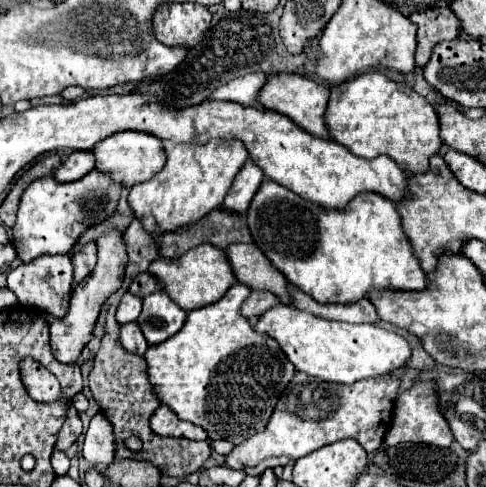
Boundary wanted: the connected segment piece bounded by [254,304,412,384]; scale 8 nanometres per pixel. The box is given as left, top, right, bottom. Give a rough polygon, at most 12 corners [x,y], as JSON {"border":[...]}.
{"border":[[288,304],[254,330],[296,370],[336,384],[392,374],[408,340]]}

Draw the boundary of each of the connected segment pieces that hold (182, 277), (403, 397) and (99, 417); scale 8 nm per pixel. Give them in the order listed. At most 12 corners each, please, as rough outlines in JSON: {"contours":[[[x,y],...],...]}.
{"contours":[[[196,246],[148,272],[186,312],[236,282],[224,250]],[[433,382],[395,401],[388,446],[448,448],[452,432]],[[96,414],[84,434],[82,456],[94,466],[114,460],[112,424]]]}

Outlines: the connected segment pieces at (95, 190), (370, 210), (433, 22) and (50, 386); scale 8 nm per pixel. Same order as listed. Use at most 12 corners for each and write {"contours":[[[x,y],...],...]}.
{"contours":[[[92,170],[34,180],[12,244],[22,262],[68,254],[108,218],[120,184]],[[266,180],[256,246],[318,304],[426,288],[396,204]],[[450,8],[416,12],[418,66],[428,64],[438,42],[462,34]],[[30,358],[22,382],[36,402],[64,398],[56,376]]]}

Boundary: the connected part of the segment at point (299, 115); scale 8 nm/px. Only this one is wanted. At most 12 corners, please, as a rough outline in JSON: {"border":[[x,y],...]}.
{"border":[[278,74],[258,94],[268,110],[330,140],[330,88]]}

